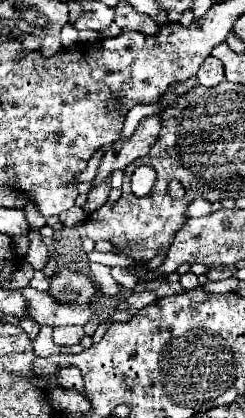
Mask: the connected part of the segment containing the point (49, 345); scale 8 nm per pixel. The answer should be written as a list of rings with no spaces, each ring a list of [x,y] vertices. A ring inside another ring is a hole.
[[[40,327],[40,333],[36,335],[36,339],[32,341],[32,347],[34,347],[34,353],[38,357],[50,357],[50,355],[58,355],[58,353],[80,353],[82,347],[80,345],[74,345],[74,347],[58,347],[52,343],[52,327]]]

